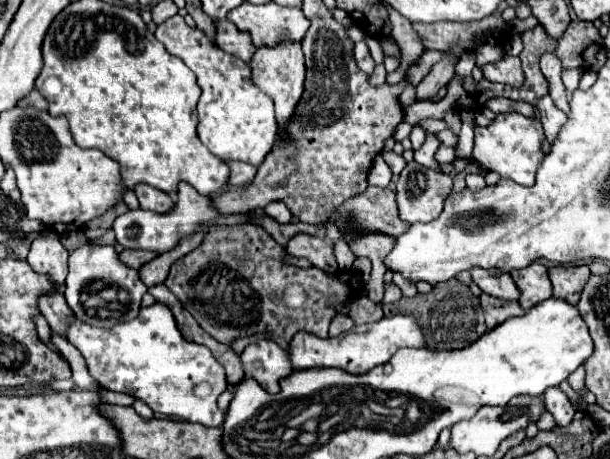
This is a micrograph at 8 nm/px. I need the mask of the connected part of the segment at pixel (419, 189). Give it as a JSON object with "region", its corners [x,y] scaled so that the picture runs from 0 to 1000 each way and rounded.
{"region":[[[680,351],[667,355],[651,394],[654,473],[667,486],[700,486],[713,477],[739,407],[743,394],[736,381],[700,368]]]}

